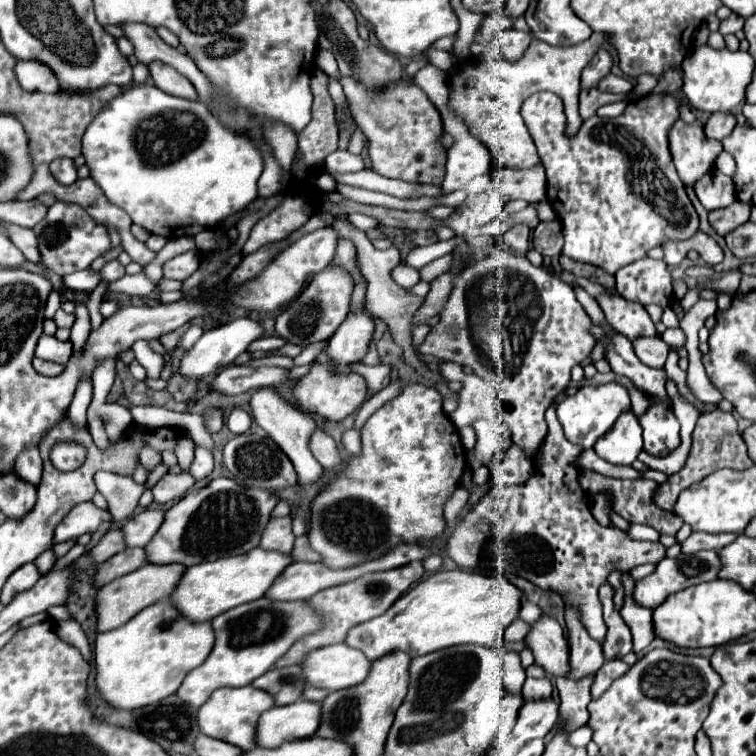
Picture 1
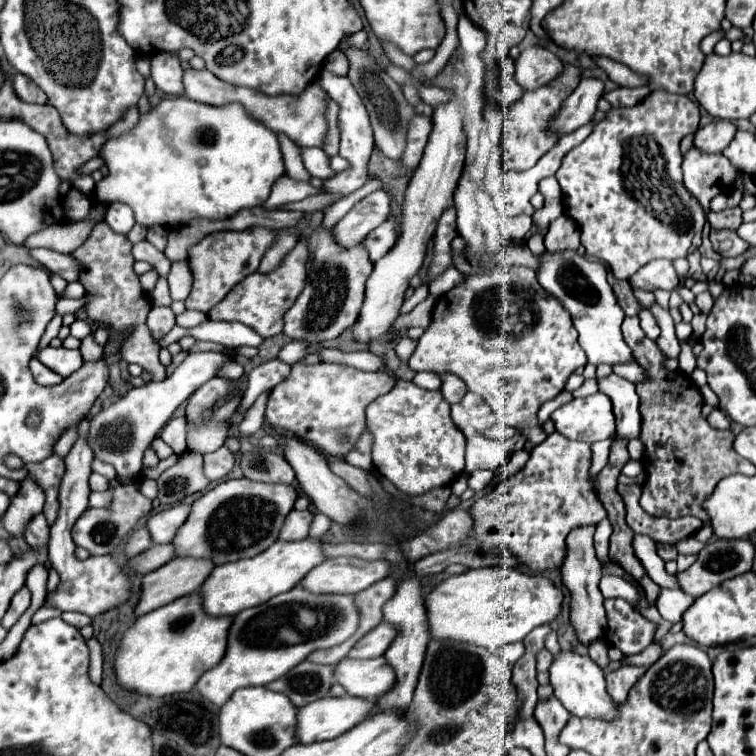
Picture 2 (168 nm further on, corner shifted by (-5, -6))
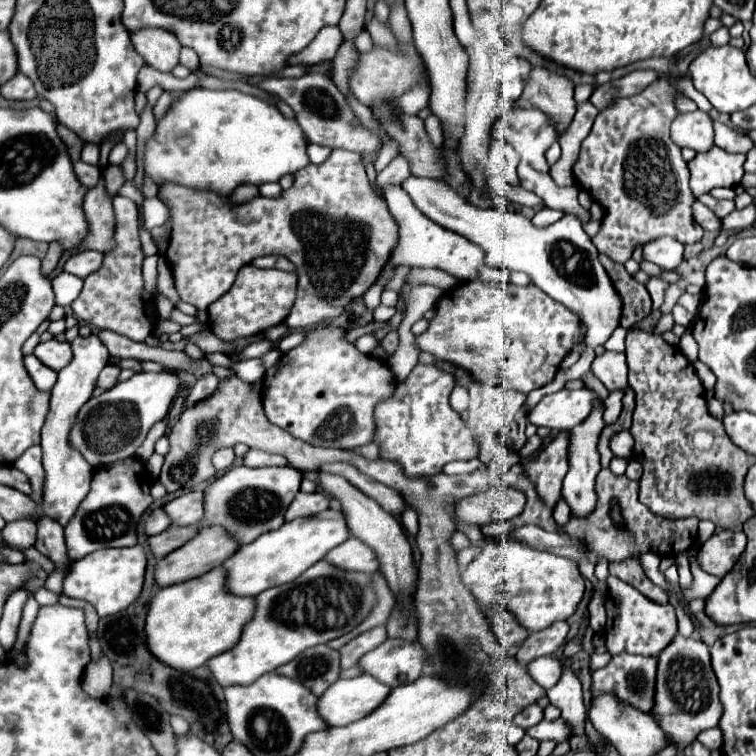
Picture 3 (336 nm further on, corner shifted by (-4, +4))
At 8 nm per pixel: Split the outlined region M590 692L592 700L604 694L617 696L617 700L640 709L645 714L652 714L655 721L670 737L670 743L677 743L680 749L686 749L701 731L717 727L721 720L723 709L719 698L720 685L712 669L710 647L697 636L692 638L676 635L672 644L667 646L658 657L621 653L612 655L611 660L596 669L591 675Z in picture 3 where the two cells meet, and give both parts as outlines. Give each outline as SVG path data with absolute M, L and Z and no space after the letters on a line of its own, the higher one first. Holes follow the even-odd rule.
M677 634L672 644L658 656L652 711L652 717L670 737L670 743L686 749L701 731L718 726L723 713L719 692L720 685L710 661L710 647L697 636L686 638Z
M621 653L612 655L611 660L596 669L591 675L590 692L592 700L604 694L617 696L617 700L640 709L645 714L652 714L655 706L654 694L656 692L656 673L658 669L658 657L643 656L637 654Z

